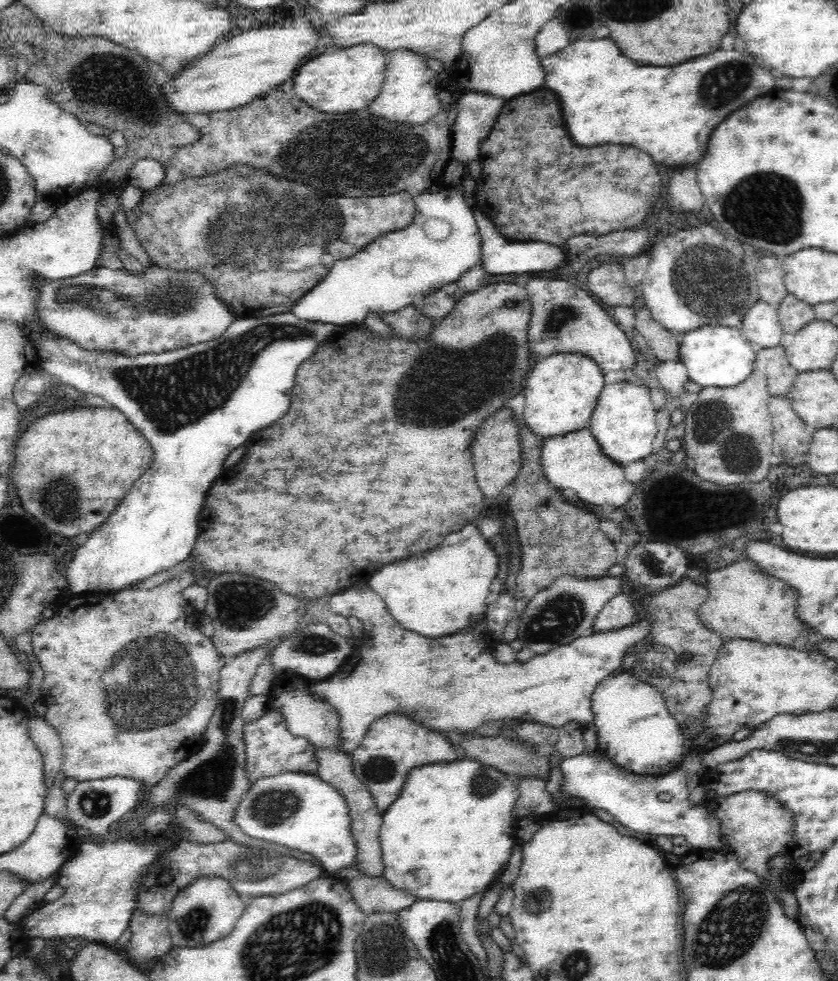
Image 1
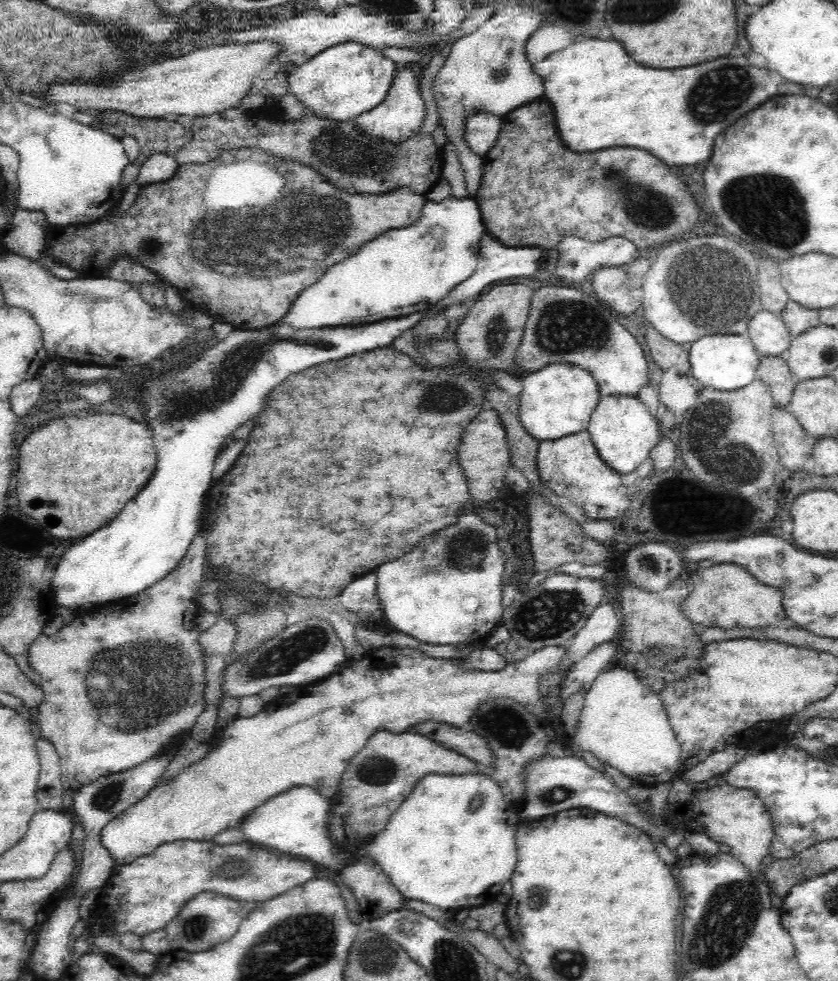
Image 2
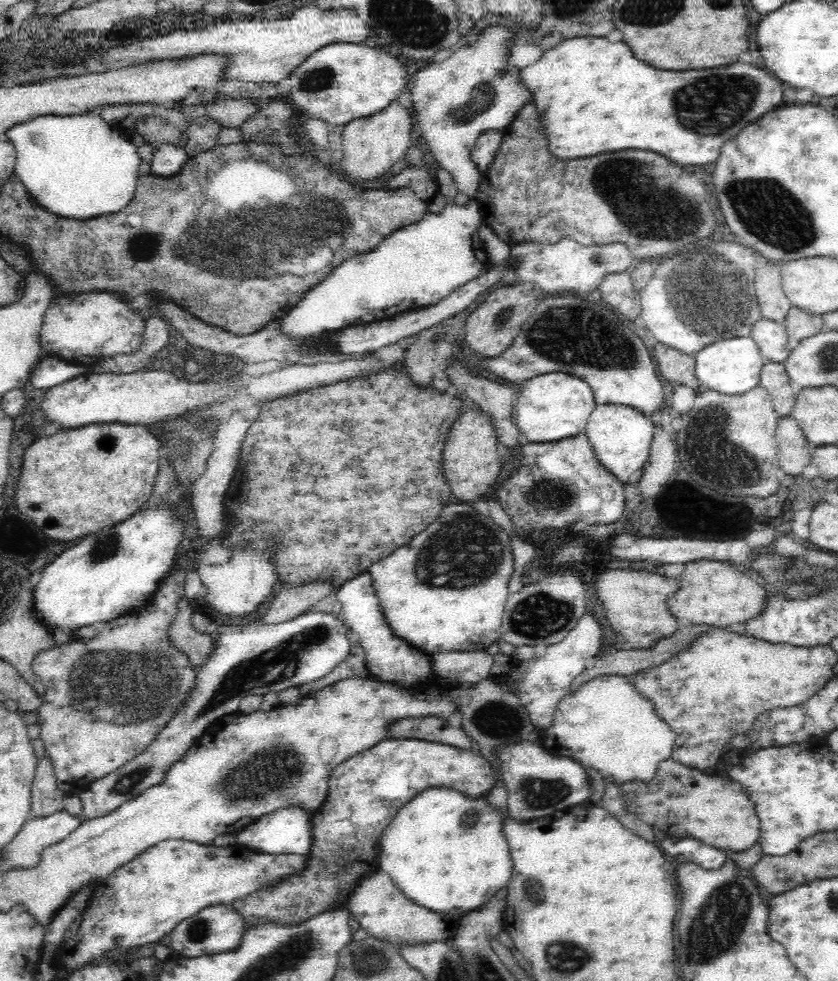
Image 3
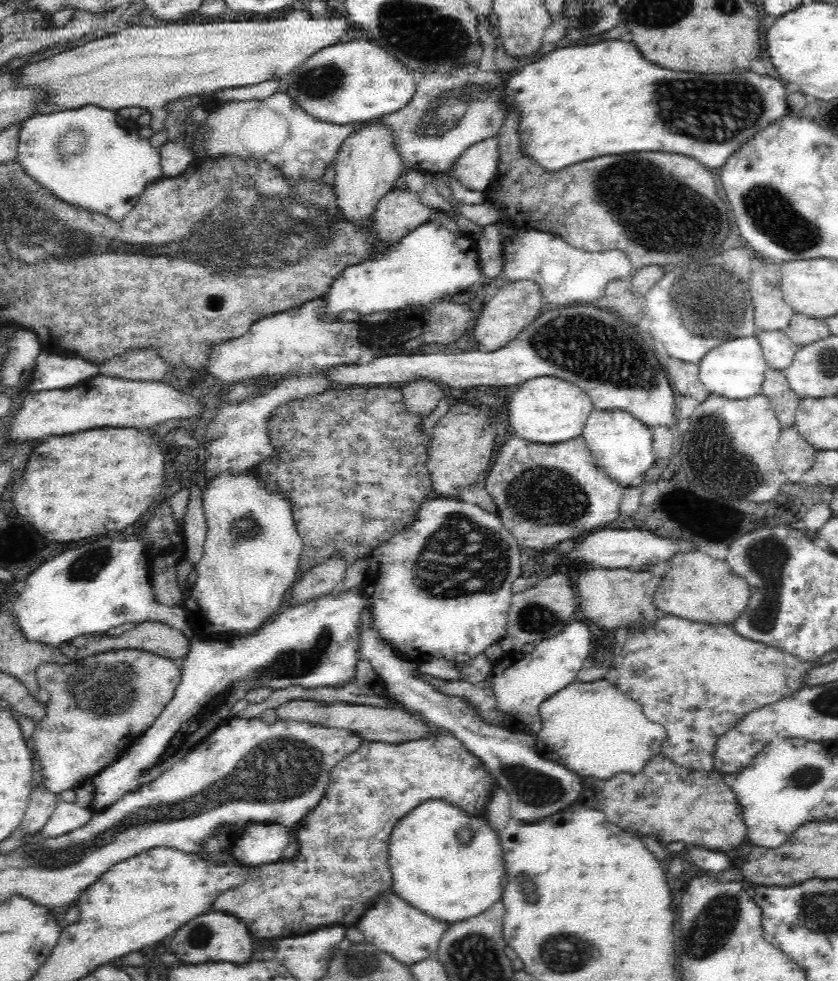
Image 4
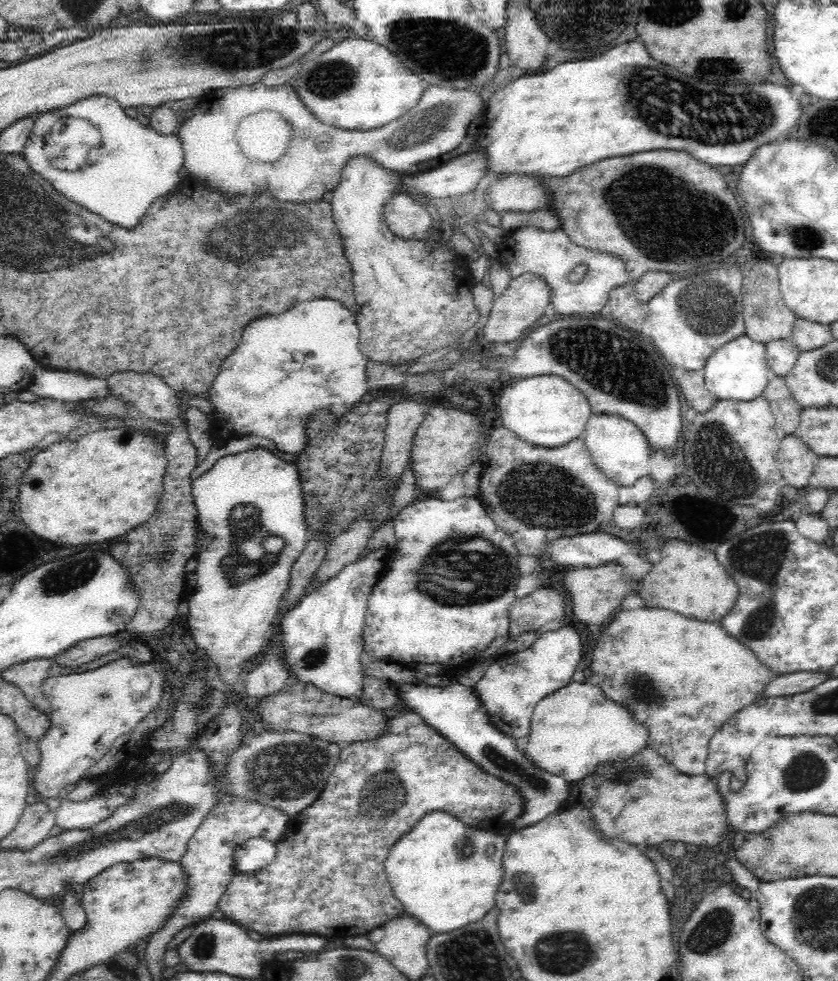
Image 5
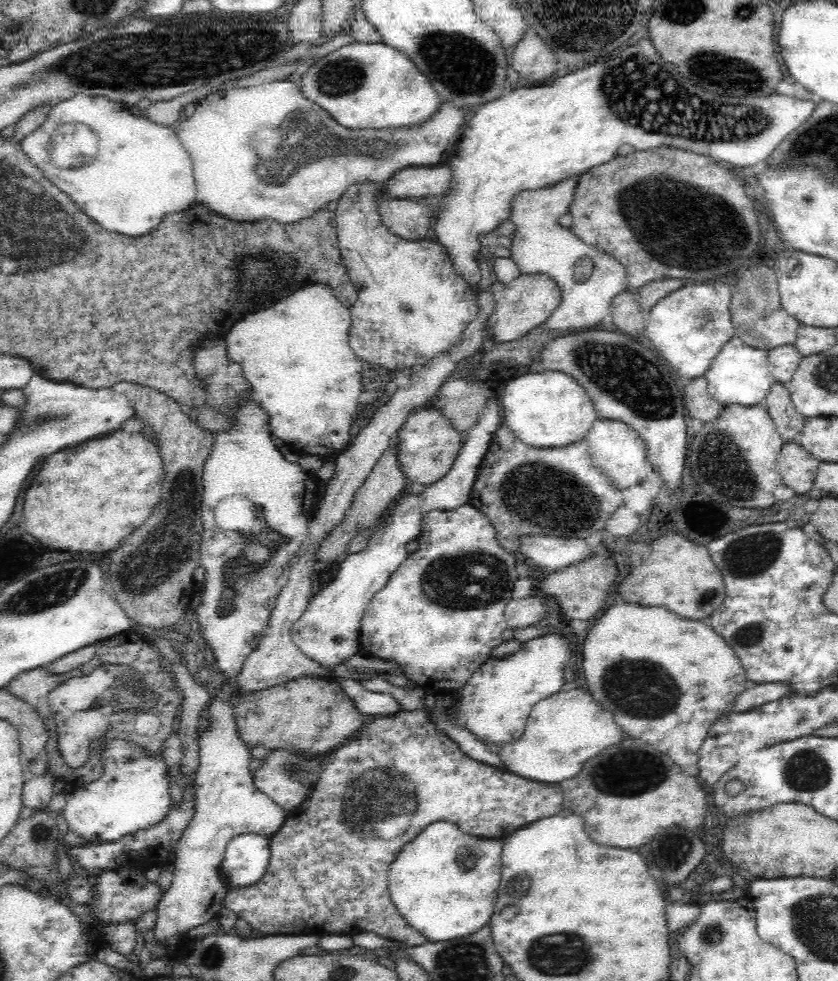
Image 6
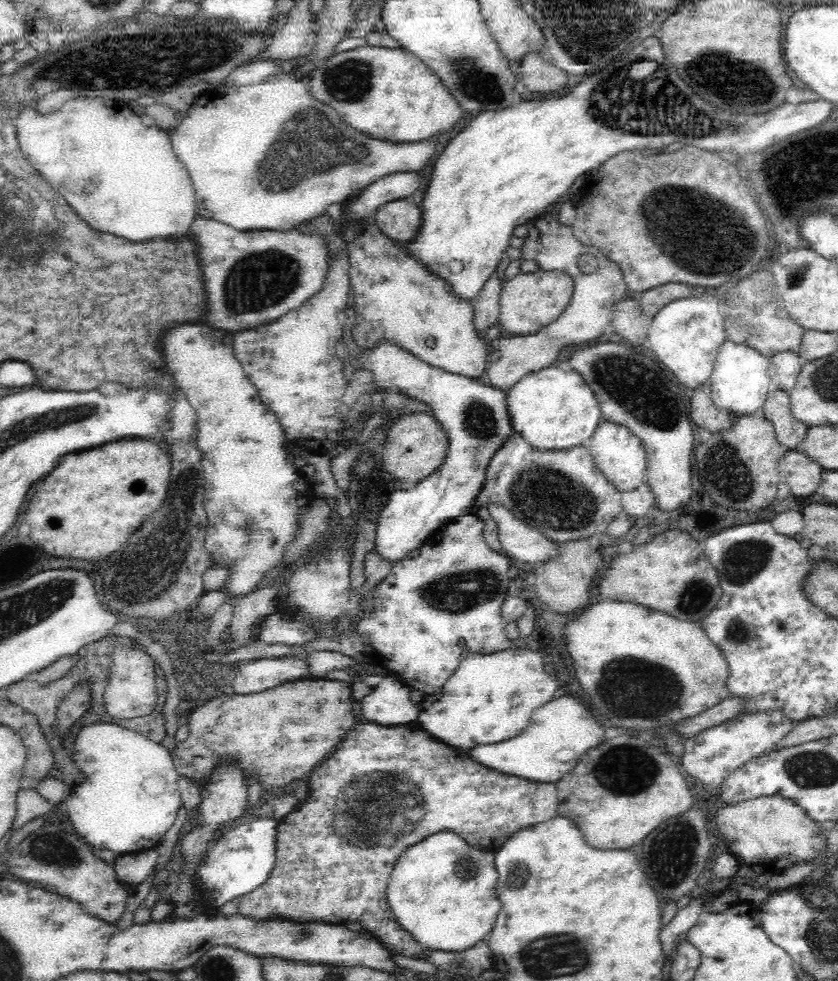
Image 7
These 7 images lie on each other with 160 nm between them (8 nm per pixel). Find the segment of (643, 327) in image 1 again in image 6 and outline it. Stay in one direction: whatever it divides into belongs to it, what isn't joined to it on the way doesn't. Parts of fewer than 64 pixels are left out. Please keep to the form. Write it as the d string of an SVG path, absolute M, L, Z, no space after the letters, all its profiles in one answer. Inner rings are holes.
M703 376L689 380L690 384L684 388L684 406L688 414L698 420L713 421L721 413L722 404L712 398Z

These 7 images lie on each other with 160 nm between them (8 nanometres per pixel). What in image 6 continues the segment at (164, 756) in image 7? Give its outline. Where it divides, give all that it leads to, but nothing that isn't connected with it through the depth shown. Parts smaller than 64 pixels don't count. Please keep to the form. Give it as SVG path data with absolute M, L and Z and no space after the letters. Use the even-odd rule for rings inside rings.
M122 739L108 742L104 756L104 776L86 786L75 786L67 795L66 803L60 810L72 832L91 842L112 842L120 837L137 833L156 825L166 815L170 806L170 791L166 777L166 763L162 761L160 752L148 756L128 740ZM132 758L132 762L126 762Z

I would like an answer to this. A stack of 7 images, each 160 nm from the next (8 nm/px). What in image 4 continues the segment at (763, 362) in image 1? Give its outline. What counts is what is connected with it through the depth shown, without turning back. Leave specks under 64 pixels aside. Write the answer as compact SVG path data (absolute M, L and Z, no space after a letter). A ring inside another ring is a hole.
M767 368L761 392L770 399L781 428L793 426L801 398L798 398L798 395L790 388L784 373L780 370Z

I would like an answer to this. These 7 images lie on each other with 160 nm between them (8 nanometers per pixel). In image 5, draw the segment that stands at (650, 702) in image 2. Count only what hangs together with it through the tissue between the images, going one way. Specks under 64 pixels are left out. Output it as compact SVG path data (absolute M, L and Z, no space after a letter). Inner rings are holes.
M572 681L535 706L531 716L531 733L523 752L539 769L574 782L582 780L586 774L591 773L590 770L594 770L594 766L600 766L602 762L616 762L638 754L638 751L648 747L647 739L646 727L639 725L631 712L621 704L608 700L597 684Z

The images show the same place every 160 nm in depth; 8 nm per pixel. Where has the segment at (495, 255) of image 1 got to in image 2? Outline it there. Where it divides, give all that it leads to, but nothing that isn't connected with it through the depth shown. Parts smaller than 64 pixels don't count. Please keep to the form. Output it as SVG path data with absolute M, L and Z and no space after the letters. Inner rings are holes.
M486 230L482 232L482 242L480 242L480 258L478 258L478 268L476 272L462 281L462 284L455 286L455 290L451 297L443 297L437 302L439 308L447 308L450 304L462 303L466 298L474 298L480 295L480 292L500 280L506 278L518 278L518 276L532 276L534 272L539 270L539 261L542 258L542 249L539 247L506 247L500 242L496 242L496 238L490 235Z

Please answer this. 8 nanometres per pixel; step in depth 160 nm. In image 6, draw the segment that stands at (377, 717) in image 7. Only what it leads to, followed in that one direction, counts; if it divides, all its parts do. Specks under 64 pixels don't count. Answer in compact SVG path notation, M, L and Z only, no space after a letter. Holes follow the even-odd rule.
M490 398L490 402L483 406L480 420L468 432L468 438L459 450L450 472L442 480L432 483L432 486L428 485L428 488L425 488L424 492L418 496L402 498L398 506L394 508L392 516L384 520L384 526L377 528L371 535L367 547L356 554L349 553L341 563L334 579L312 595L304 615L291 628L294 644L300 652L326 669L326 677L341 683L345 693L353 699L359 712L371 718L397 713L401 710L401 706L392 697L366 690L363 683L358 680L334 675L334 668L340 664L346 664L350 658L354 658L361 652L359 630L366 608L377 592L386 586L390 575L406 560L409 552L406 551L404 544L415 540L421 533L421 521L424 520L424 515L430 510L458 509L458 506L468 502L478 474L480 460L484 458L500 424L498 405L499 402Z

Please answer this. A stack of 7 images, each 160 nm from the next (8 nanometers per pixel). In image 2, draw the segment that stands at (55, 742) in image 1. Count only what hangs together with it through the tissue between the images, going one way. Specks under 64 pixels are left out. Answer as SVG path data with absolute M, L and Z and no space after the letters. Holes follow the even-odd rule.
M43 736L35 742L40 765L38 782L38 810L61 809L62 794L66 791L61 783L60 757L55 746Z

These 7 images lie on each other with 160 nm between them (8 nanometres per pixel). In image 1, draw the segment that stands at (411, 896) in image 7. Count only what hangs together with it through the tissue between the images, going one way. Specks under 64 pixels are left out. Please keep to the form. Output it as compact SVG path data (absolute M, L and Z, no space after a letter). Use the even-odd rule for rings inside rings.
M458 757L456 761L434 762L433 765L417 766L409 772L405 785L402 786L401 793L394 800L388 809L382 812L381 829L379 830L379 839L382 853L382 876L398 890L404 890L414 895L418 899L425 898L430 901L460 902L463 898L468 898L482 892L486 886L491 886L499 880L504 869L509 865L512 848L518 843L514 834L516 825L512 822L512 813L519 797L517 784L518 778L513 778L507 773L494 768L493 766L484 766L477 760L471 758Z

